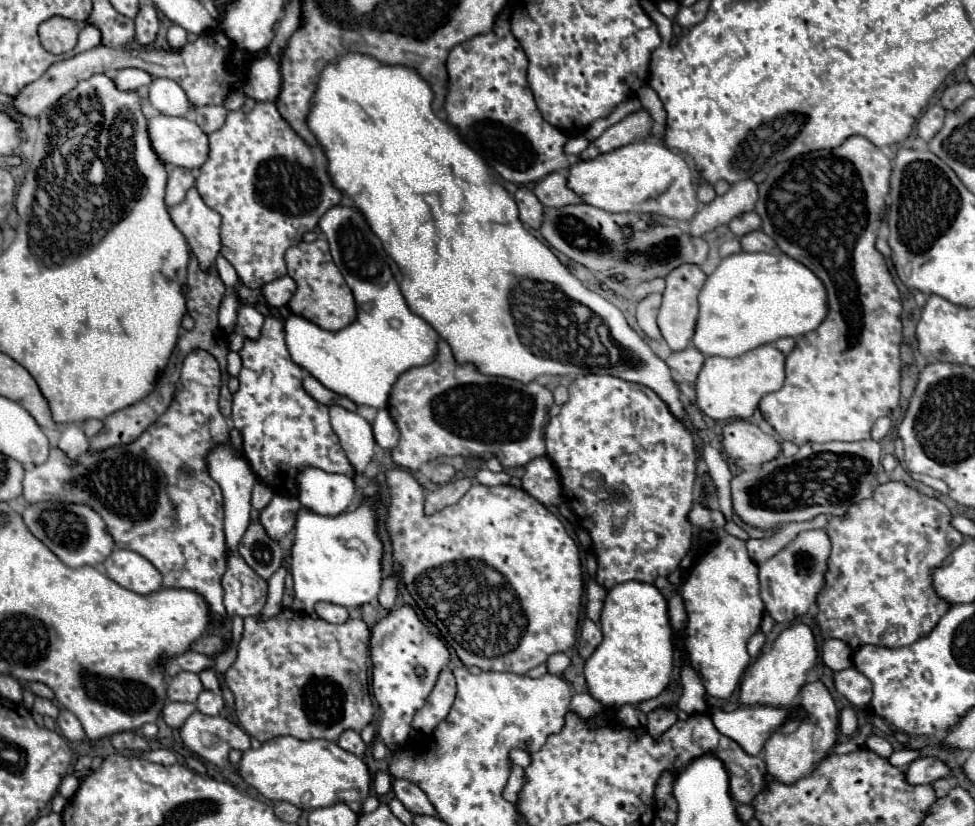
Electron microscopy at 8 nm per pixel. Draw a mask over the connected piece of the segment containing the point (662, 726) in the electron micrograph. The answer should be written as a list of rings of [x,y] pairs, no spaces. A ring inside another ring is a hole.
[[[659,707],[657,711],[651,711],[647,715],[647,729],[653,737],[665,733],[673,723],[677,721],[675,707]]]

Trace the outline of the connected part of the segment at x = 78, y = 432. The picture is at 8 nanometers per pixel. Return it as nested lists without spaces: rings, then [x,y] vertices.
[[[67,425],[57,447],[61,451],[65,451],[65,455],[69,455],[69,459],[77,461],[79,455],[87,453],[89,441],[87,441],[87,437],[85,437],[85,433],[83,433],[83,429],[79,425]]]

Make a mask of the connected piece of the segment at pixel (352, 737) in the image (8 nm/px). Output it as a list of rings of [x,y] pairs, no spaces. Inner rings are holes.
[[[347,729],[347,731],[341,733],[341,737],[337,739],[337,745],[343,747],[345,751],[357,755],[357,757],[361,757],[361,755],[365,753],[365,743],[361,741],[359,733],[355,733],[355,731],[351,731],[351,729]]]

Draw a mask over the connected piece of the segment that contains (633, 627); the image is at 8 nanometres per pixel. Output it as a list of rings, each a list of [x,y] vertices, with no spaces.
[[[625,581],[625,583],[615,585],[613,589],[609,589],[603,611],[601,611],[603,641],[585,663],[587,689],[593,699],[597,699],[609,707],[621,707],[625,703],[637,705],[637,703],[641,703],[645,699],[653,699],[665,691],[665,687],[671,679],[671,671],[673,671],[673,629],[669,623],[667,609],[669,609],[667,599],[651,583]]]

